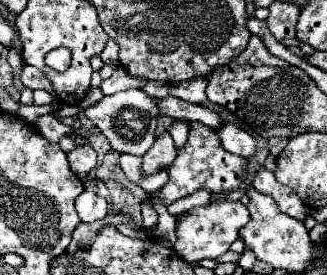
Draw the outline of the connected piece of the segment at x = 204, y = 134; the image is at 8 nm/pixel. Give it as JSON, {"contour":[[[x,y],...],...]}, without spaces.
{"contour":[[[191,123],[189,125],[189,139],[187,139],[185,147],[177,149],[177,159],[167,169],[167,173],[169,173],[169,181],[161,189],[151,193],[157,199],[161,199],[161,203],[167,207],[171,203],[175,203],[177,199],[193,195],[199,189],[207,189],[215,199],[225,199],[231,191],[239,189],[241,183],[245,181],[247,159],[227,153],[223,149],[223,145],[219,143],[219,135],[215,129],[209,129],[203,123]]]}

